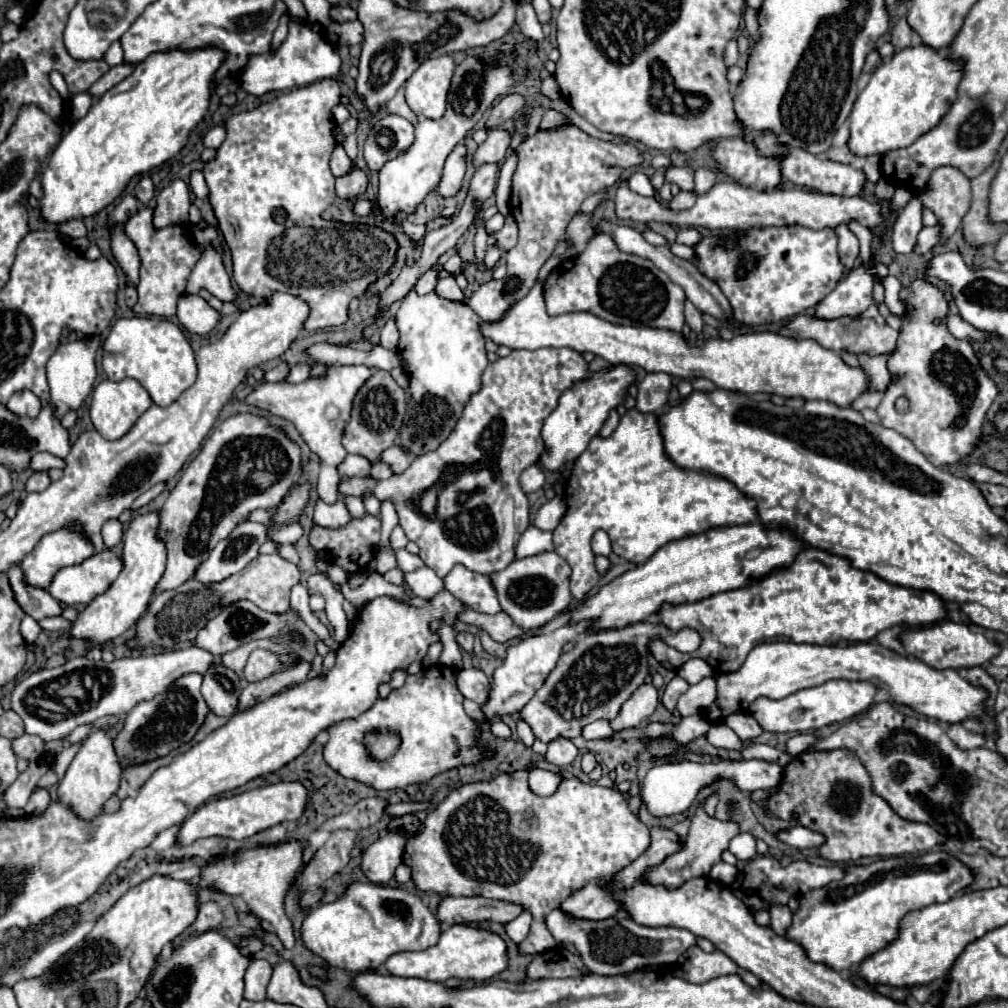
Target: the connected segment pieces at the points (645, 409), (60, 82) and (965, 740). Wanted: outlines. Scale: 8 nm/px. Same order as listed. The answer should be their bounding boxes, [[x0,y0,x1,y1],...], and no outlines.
[[636,373,672,413],[50,71,70,101],[948,725,986,749]]

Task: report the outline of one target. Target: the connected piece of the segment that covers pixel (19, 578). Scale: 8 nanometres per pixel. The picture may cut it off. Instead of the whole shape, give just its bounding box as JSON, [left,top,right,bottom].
[7,565,60,621]

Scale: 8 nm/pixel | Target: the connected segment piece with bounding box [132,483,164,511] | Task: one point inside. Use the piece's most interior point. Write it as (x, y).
(155, 491)

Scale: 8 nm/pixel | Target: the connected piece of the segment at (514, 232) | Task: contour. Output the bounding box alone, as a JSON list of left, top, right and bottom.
[496,215,518,251]

